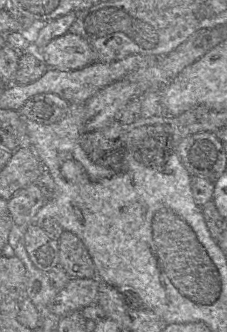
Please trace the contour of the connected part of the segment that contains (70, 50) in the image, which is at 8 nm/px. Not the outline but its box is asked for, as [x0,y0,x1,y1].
[36,31,96,71]

